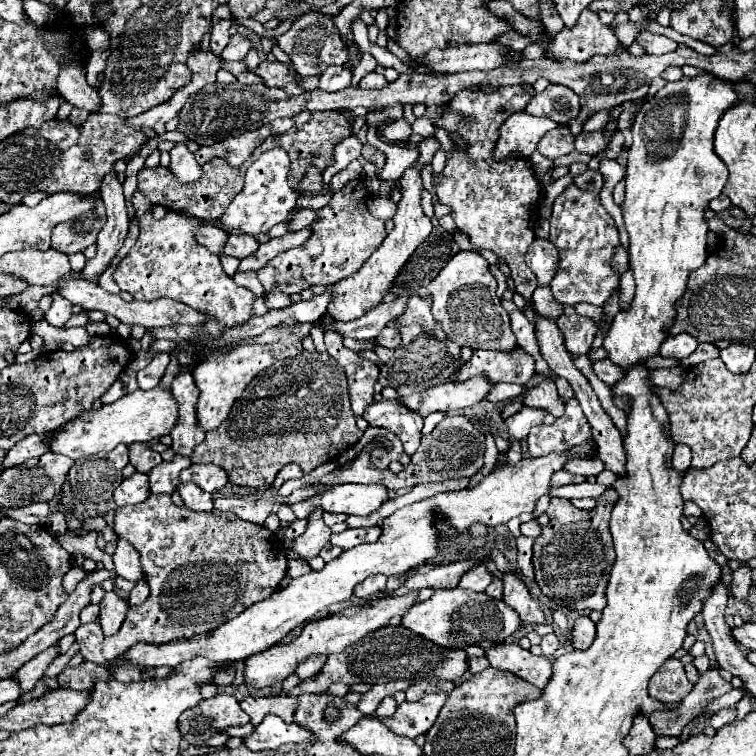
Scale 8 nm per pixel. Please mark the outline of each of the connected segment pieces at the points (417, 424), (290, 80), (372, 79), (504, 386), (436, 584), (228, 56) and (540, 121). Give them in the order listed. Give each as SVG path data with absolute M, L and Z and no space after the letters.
M381 400L369 404L363 418L371 426L381 426L393 432L403 442L403 450L407 454L413 454L417 450L421 442L423 416L411 412L411 408L403 408L403 404L399 404L397 400Z
M261 62L253 72L259 74L267 86L277 86L285 92L305 92L301 78L297 78L287 64L281 66L281 62Z
M375 72L367 74L367 76L361 78L361 82L359 82L359 88L383 88L383 86L387 86L387 80L385 80L383 76L375 74Z
M498 383L495 384L493 390L489 393L487 401L498 403L502 401L508 401L509 398L516 398L521 395L523 389L521 385L510 383Z
M463 560L463 562L447 564L447 566L437 566L425 574L415 574L393 594L401 596L401 594L407 594L409 590L421 590L421 588L435 588L435 590L437 588L455 588L459 584L461 574L467 572L475 564L479 564L479 560Z
M233 34L227 48L223 50L223 60L225 62L241 62L241 60L245 60L249 50L251 50L251 42L241 34Z
M525 112L514 113L499 128L499 138L495 146L495 160L505 160L511 156L529 158L535 152L537 140L543 134L558 127L550 118L533 118Z

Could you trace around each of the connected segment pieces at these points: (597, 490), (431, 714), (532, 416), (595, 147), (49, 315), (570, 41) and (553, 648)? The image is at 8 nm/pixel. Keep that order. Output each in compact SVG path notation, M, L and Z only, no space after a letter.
M581 482L581 484L569 484L569 486L563 486L569 490L567 498L597 498L599 494L605 492L605 486L601 484L591 484L591 482Z
M427 694L417 702L403 702L397 706L393 718L385 720L385 726L389 726L397 735L411 739L425 734L437 720L445 698L447 694Z
M523 406L517 414L513 414L511 418L507 418L507 442L509 446L515 444L515 442L521 442L529 430L537 424L543 422L543 410L537 410L537 408L529 408L529 406Z
M581 132L575 138L575 150L577 152L583 152L583 154L589 154L589 156L595 156L605 146L607 146L607 140L603 140L601 132L589 132L589 134L587 132Z
M55 294L51 308L45 312L45 320L47 320L51 326L63 328L65 322L71 318L71 308L73 308L73 304L71 304L69 300L65 300L65 298L61 298L59 294Z
M583 10L575 28L563 28L547 48L547 56L553 60L585 62L597 54L607 56L615 52L619 42L609 26L601 24L599 16L591 10Z
M547 634L547 636L543 636L541 648L543 648L543 656L547 656L547 658L555 656L555 652L557 652L557 648L559 648L559 638L557 638L557 634Z

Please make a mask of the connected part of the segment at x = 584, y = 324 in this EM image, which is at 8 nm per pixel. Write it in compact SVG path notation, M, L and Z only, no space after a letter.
M563 314L557 320L559 330L565 336L565 346L571 354L587 354L587 350L591 348L591 342L597 334L597 324L589 318L589 316L581 316L581 314Z

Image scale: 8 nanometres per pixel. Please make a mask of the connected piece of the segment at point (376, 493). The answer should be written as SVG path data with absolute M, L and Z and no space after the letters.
M341 484L323 496L315 496L311 500L291 504L291 510L297 518L307 518L313 508L323 508L325 512L343 512L355 516L367 516L383 502L389 500L389 490L383 484Z

